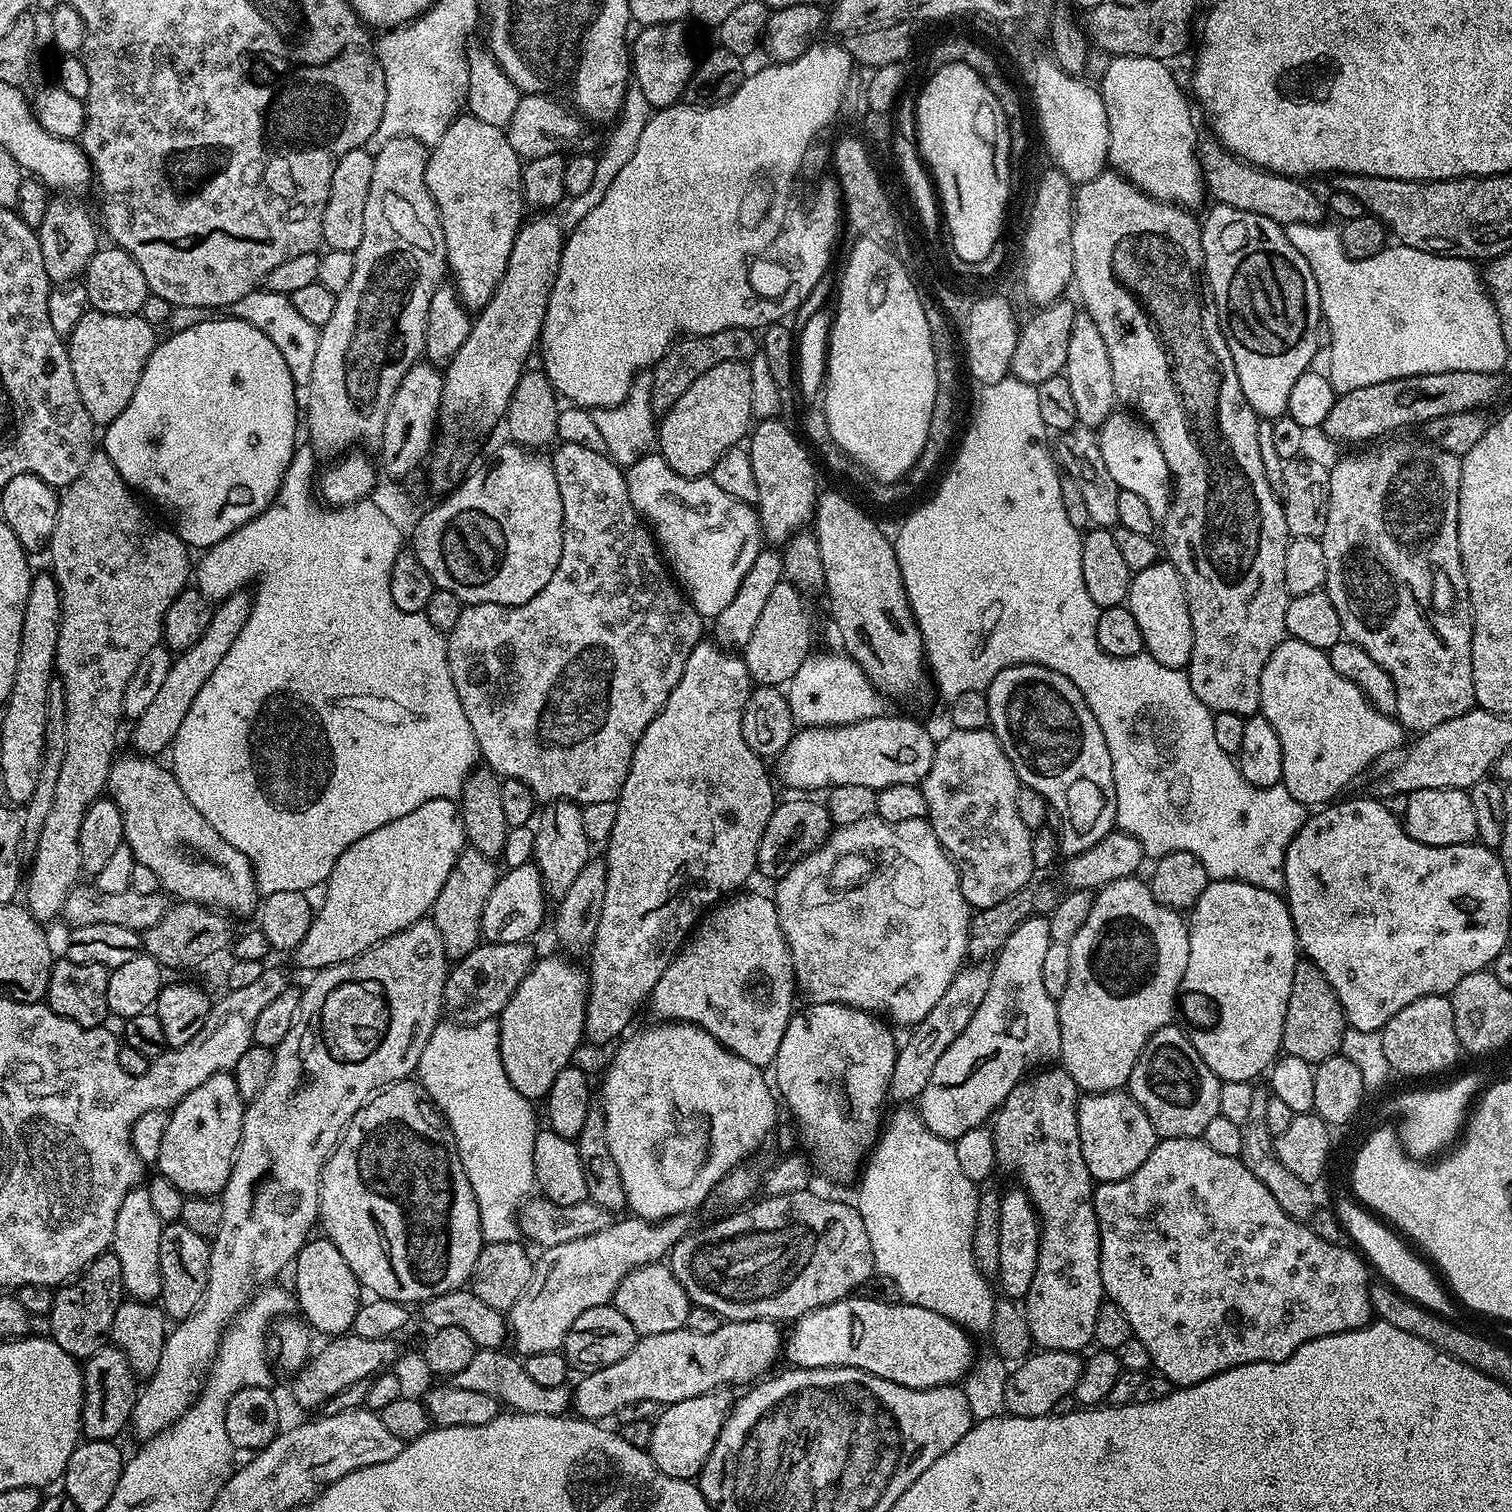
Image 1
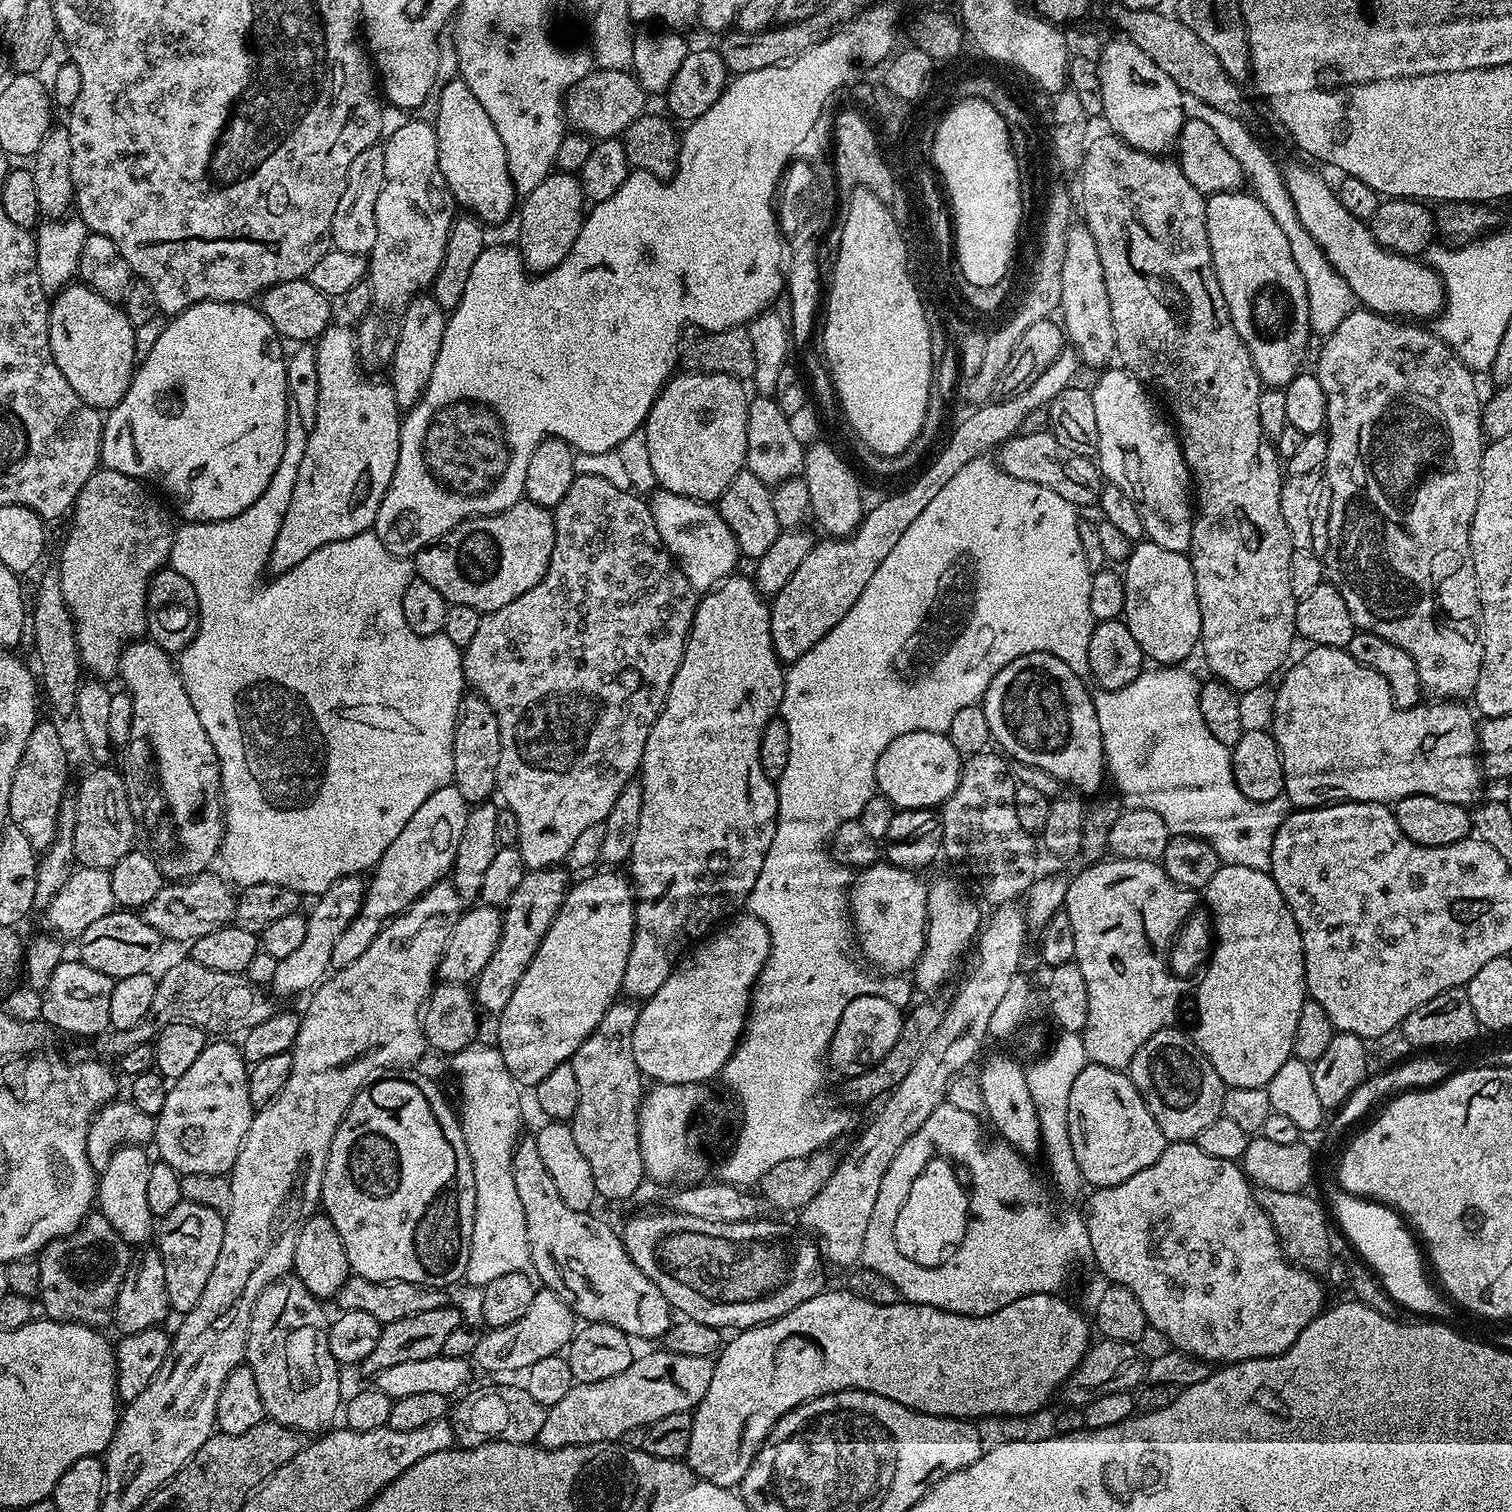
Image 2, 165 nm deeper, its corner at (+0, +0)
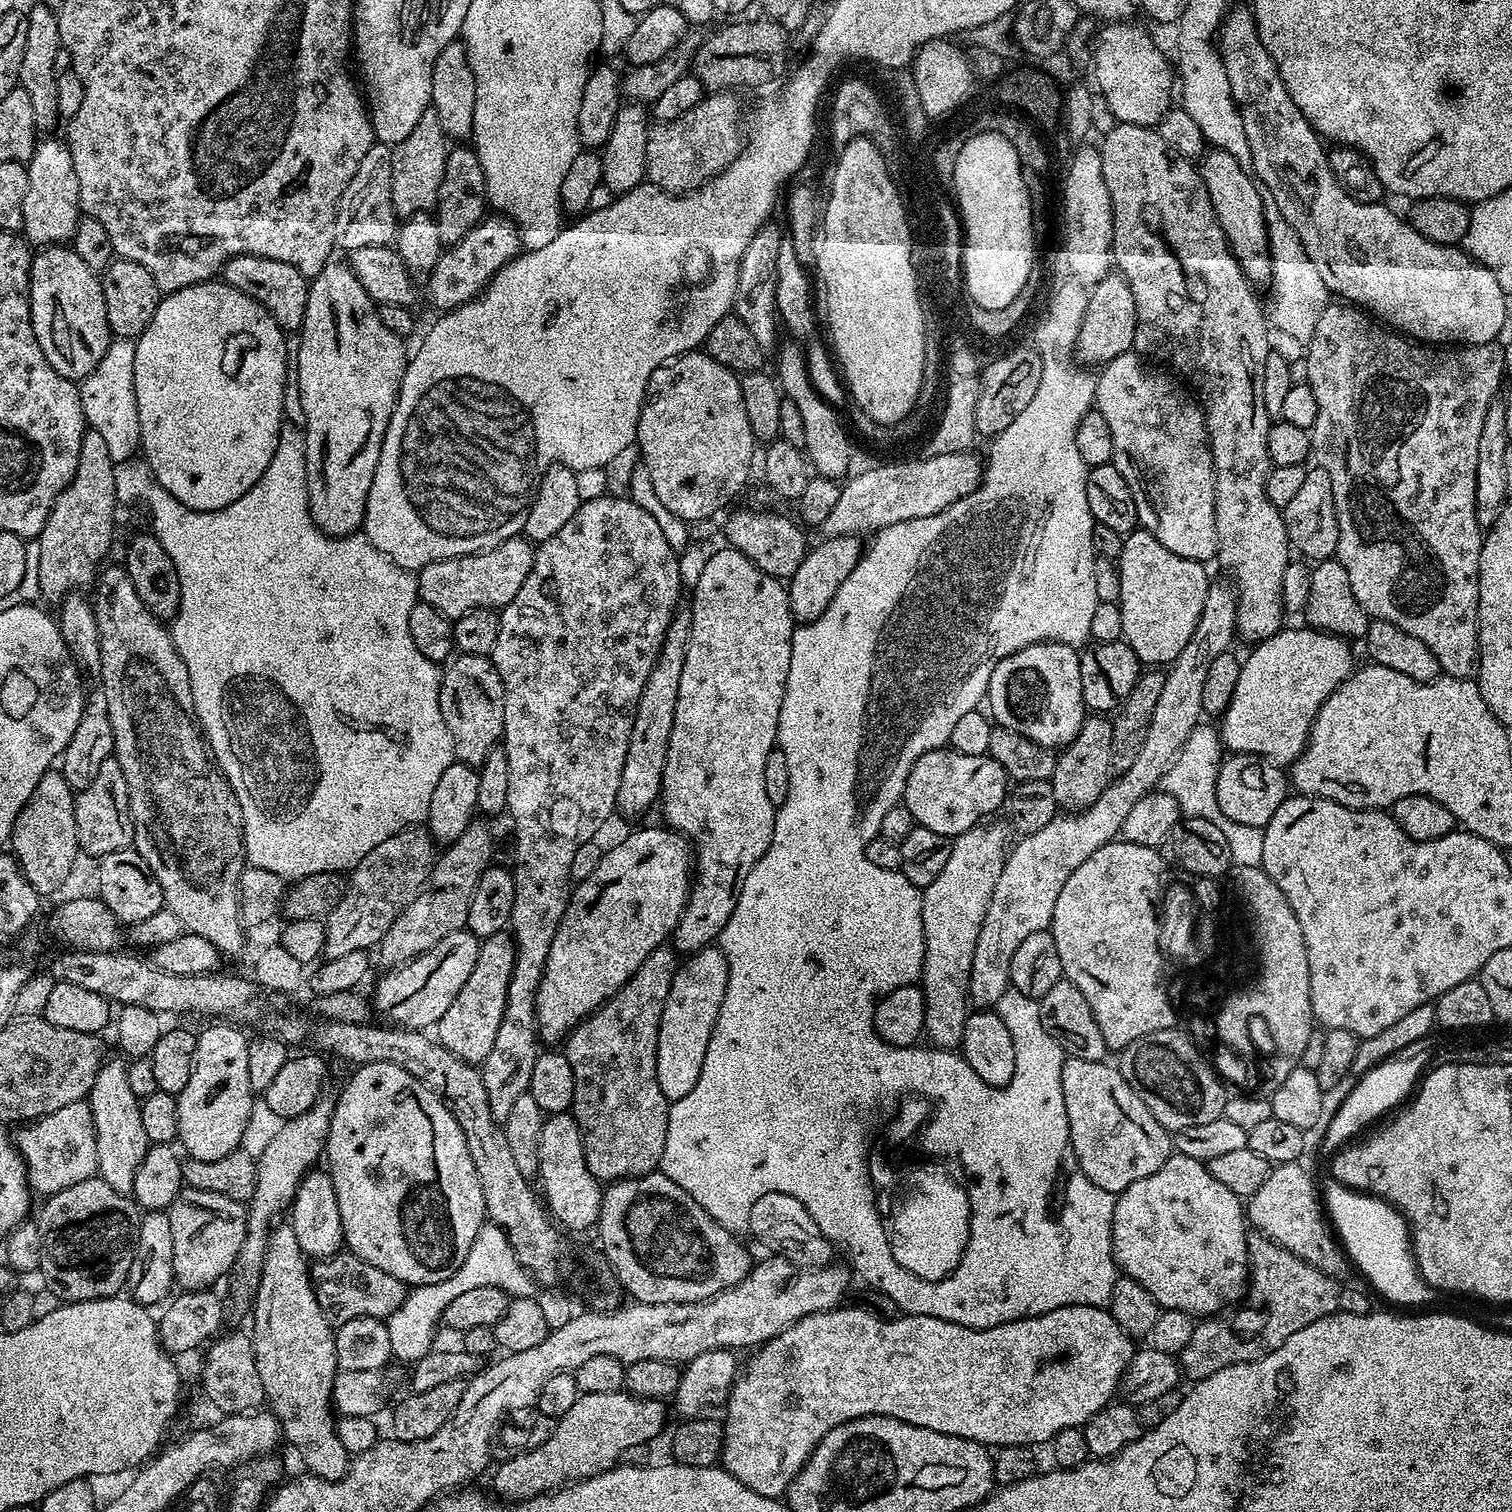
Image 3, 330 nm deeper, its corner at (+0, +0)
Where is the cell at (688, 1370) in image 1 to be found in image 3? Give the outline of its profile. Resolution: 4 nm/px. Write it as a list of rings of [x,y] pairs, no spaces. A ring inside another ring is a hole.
[[[627,1390],[610,1394],[581,1392],[570,1410],[556,1420],[556,1428],[552,1431],[552,1436],[546,1438],[542,1446],[520,1450],[504,1458],[492,1476],[493,1490],[491,1491],[508,1502],[529,1500],[532,1496],[542,1496],[546,1492],[563,1488],[577,1480],[585,1480],[615,1468],[620,1464],[622,1450],[628,1449],[629,1446],[653,1443],[652,1439],[664,1428],[664,1406],[666,1406],[664,1400],[646,1400],[643,1396],[633,1396]]]

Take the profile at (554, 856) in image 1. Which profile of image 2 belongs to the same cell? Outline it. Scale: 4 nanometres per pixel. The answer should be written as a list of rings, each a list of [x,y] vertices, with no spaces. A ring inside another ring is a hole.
[[[560,866],[525,871],[522,882],[518,882],[518,890],[514,890],[508,903],[503,905],[504,922],[498,938],[498,950],[494,950],[490,962],[486,962],[474,981],[474,1000],[483,1011],[485,1008],[492,1014],[498,1014],[506,1002],[510,1002],[518,982],[522,982],[522,974],[526,974],[526,966],[534,962],[534,954],[538,954],[538,946],[542,946],[542,938],[546,938],[546,930],[550,930],[568,893],[570,879],[567,875],[569,873]]]

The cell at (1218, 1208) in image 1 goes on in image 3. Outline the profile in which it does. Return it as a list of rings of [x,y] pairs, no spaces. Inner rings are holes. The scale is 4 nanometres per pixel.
[[[1181,1152],[1169,1156],[1166,1162],[1162,1162],[1162,1166],[1158,1166],[1158,1170],[1154,1170],[1154,1174],[1149,1174],[1146,1178],[1138,1178],[1138,1182],[1130,1182],[1130,1186],[1126,1186],[1126,1190],[1122,1190],[1116,1196],[1116,1205],[1112,1215],[1112,1253],[1116,1259],[1117,1269],[1123,1275],[1141,1283],[1153,1295],[1161,1309],[1182,1310],[1193,1318],[1211,1318],[1225,1306],[1239,1301],[1245,1295],[1248,1287],[1249,1235],[1250,1224],[1246,1219],[1245,1201],[1236,1196],[1234,1190],[1222,1186],[1222,1182],[1218,1182],[1218,1178],[1214,1178],[1214,1174],[1210,1174],[1205,1161],[1186,1158],[1186,1154]]]

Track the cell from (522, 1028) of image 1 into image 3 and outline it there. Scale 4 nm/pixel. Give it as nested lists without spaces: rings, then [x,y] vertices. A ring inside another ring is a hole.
[[[667,826],[659,827],[640,828],[637,832],[630,833],[625,840],[618,841],[609,852],[607,849],[601,855],[598,866],[594,866],[594,871],[591,872],[590,878],[579,881],[571,889],[564,917],[554,934],[554,942],[550,942],[550,954],[546,954],[546,966],[536,991],[536,1031],[539,1039],[543,1043],[544,1040],[548,1043],[545,1045],[559,1045],[580,1021],[585,1020],[586,1017],[599,1010],[636,973],[638,966],[642,966],[642,962],[646,962],[648,955],[656,948],[661,947],[671,937],[672,933],[675,932],[678,922],[684,913],[684,907],[688,904],[688,890],[692,887],[694,879],[694,848],[687,836],[674,832]]]

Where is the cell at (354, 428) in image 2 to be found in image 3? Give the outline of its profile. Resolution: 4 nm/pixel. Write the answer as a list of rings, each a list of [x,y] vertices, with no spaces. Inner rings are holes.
[[[333,258],[318,275],[311,277],[306,298],[306,318],[300,327],[300,345],[294,348],[294,370],[298,374],[298,389],[306,412],[302,435],[306,442],[306,486],[312,521],[327,536],[350,536],[361,531],[366,514],[366,498],[374,482],[374,470],[382,454],[386,426],[394,414],[396,399],[402,386],[404,371],[410,359],[404,349],[405,337],[382,326],[376,301],[362,290],[362,282],[347,263]]]

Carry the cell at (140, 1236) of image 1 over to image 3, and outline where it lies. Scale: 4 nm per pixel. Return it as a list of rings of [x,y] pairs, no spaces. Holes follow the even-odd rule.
[[[109,1059],[100,1067],[86,1099],[94,1114],[94,1130],[98,1138],[97,1173],[106,1186],[128,1196],[150,1145],[146,1129],[142,1127],[140,1101],[136,1099],[134,1090],[130,1090],[130,1082],[126,1082],[126,1064],[123,1059],[120,1060]]]

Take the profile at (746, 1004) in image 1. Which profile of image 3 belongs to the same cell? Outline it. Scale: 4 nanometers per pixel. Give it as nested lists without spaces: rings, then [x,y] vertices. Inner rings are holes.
[[[719,947],[702,948],[699,952],[691,953],[685,960],[688,961],[685,964],[683,961],[674,974],[670,994],[666,994],[662,1022],[658,1026],[658,1086],[662,1086],[662,1094],[669,1102],[686,1098],[686,1094],[694,1090],[698,1074],[702,1074],[702,1062],[710,1046],[714,1022],[718,1022],[718,1014],[726,998],[728,981],[728,962]]]

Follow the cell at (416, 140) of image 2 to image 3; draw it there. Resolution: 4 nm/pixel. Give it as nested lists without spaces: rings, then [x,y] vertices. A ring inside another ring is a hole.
[[[429,110],[418,118],[418,126],[414,126],[410,138],[392,148],[392,204],[397,217],[435,209],[440,199],[438,186],[442,186],[442,170],[446,170],[449,147],[435,112]]]

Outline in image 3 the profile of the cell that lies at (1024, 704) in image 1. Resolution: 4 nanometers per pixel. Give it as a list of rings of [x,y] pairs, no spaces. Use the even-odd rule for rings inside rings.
[[[1045,642],[1002,658],[994,666],[994,674],[990,674],[986,708],[997,725],[1017,731],[1040,747],[1062,750],[1076,737],[1086,719],[1080,652],[1071,644]]]

